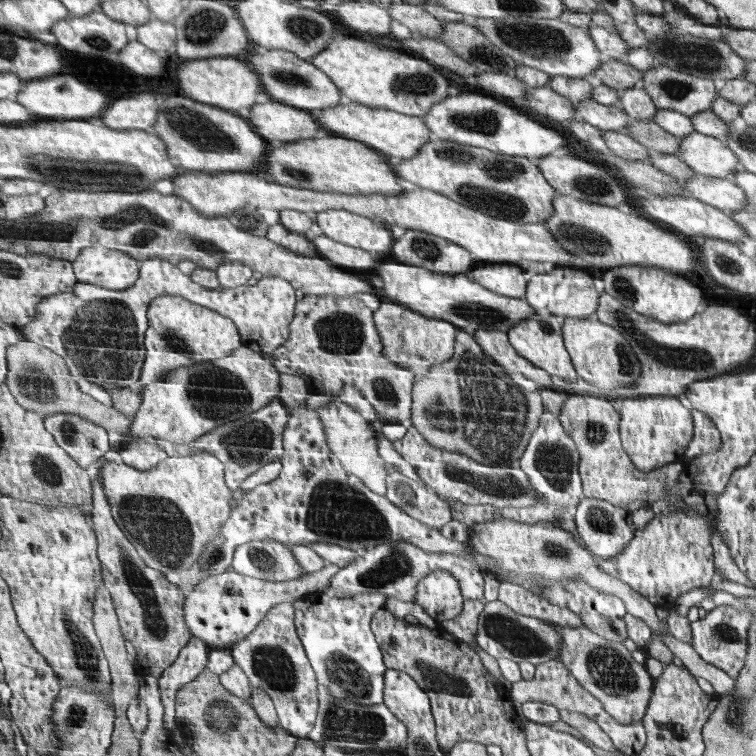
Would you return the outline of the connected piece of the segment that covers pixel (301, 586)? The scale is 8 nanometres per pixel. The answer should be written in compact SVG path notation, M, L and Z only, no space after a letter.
M327 566L319 572L284 583L246 576L234 570L201 579L186 595L187 625L193 636L203 639L211 648L230 649L235 643L247 638L272 608L321 592L331 582L332 575L333 568Z

